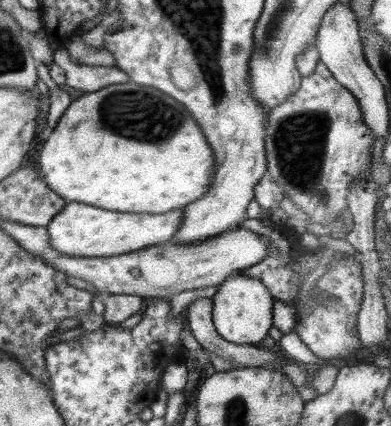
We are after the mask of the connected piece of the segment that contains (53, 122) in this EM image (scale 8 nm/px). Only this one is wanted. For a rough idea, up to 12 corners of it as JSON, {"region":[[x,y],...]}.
{"region":[[36,63],[37,77],[44,80],[49,92],[49,114],[44,139],[58,125],[72,103],[68,92],[52,80],[49,67]]}

